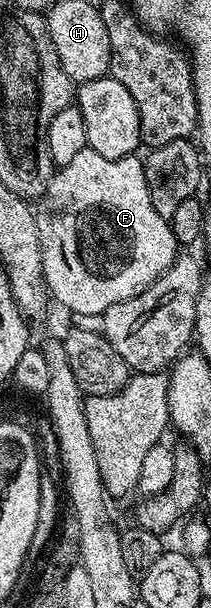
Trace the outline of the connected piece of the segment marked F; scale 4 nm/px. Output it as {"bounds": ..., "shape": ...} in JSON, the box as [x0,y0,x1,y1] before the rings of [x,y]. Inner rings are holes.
{"bounds":[34,147,177,317],"shape":[[[85,147],[73,162],[62,165],[52,176],[47,193],[34,209],[41,242],[43,278],[48,293],[79,316],[102,317],[109,306],[141,294],[158,276],[168,272],[177,255],[177,245],[168,220],[153,210],[145,182],[143,160],[138,155],[110,160]]]}

